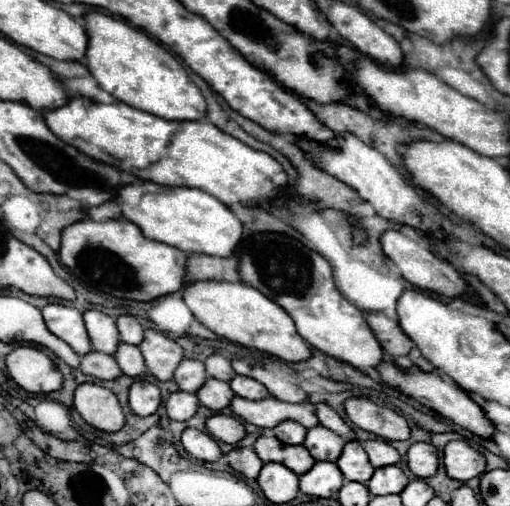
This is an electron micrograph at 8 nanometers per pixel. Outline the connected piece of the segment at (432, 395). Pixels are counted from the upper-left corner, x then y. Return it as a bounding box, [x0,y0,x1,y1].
[375,359,493,437]

